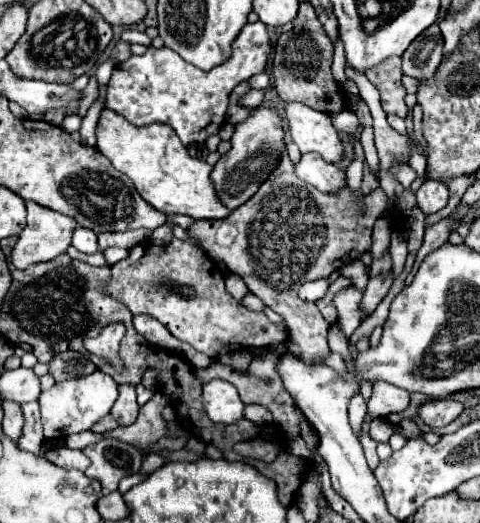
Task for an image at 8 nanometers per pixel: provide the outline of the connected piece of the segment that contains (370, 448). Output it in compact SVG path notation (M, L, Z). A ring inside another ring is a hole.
M364 420L362 426L360 426L360 444L362 444L362 448L364 448L368 466L374 470L380 460L378 460L378 454L376 454L376 446L378 446L378 444L368 436L368 420Z

